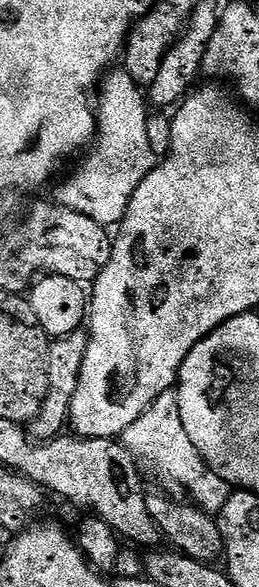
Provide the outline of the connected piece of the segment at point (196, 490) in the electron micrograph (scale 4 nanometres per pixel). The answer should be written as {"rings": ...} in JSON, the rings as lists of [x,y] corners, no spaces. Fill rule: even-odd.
{"rings":[[[174,390],[161,393],[153,405],[129,429],[125,429],[121,436],[121,442],[140,464],[152,467],[163,479],[172,479],[179,487],[188,491],[190,502],[196,507],[208,513],[218,513],[229,501],[233,494],[230,483],[226,483],[220,475],[213,473],[213,469],[197,453],[193,441],[189,441],[189,433],[185,433],[185,425],[177,417],[167,419],[167,411],[178,412],[179,397]]]}

